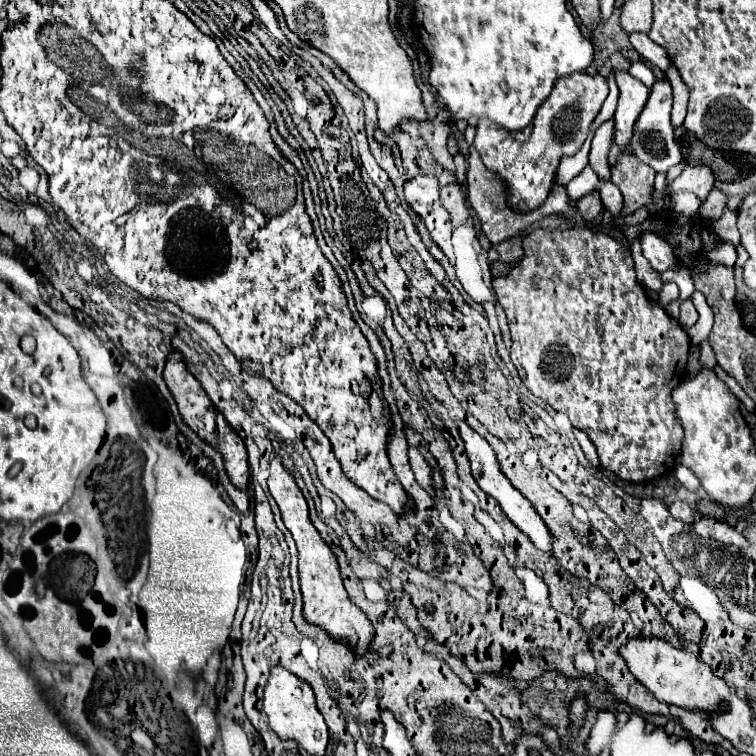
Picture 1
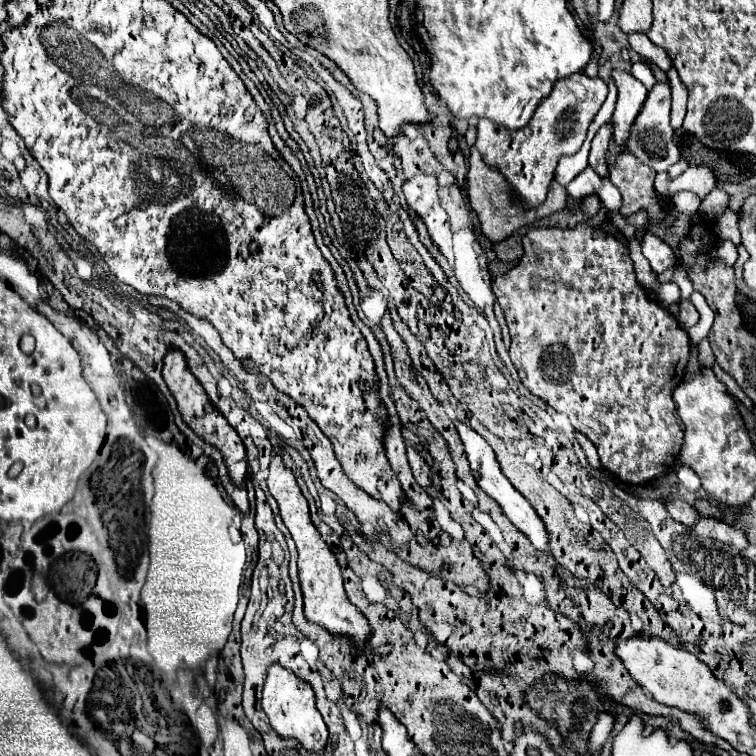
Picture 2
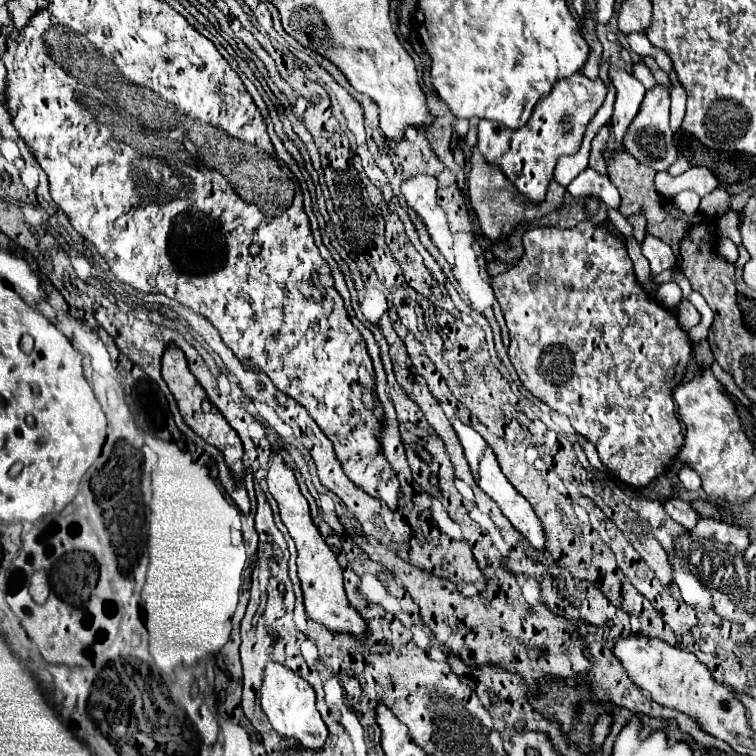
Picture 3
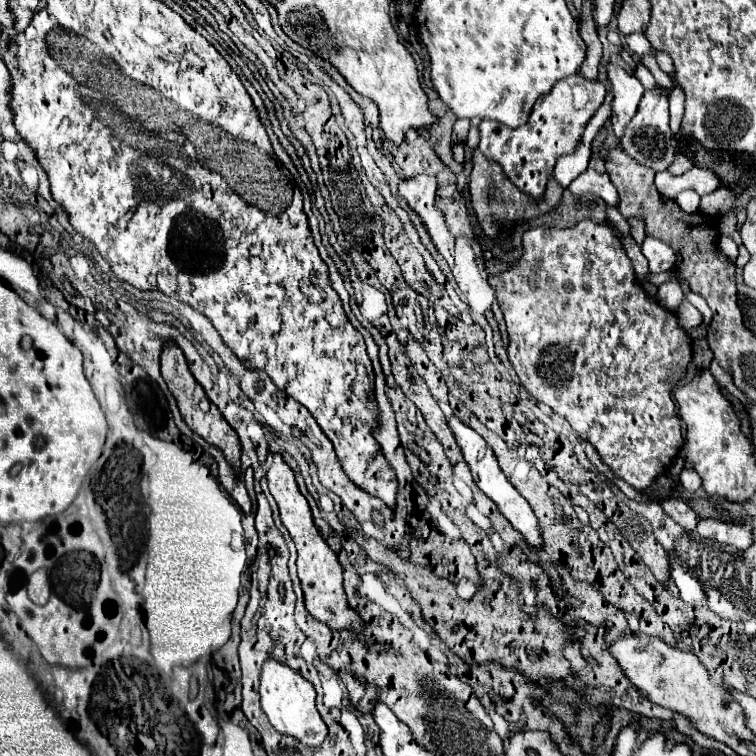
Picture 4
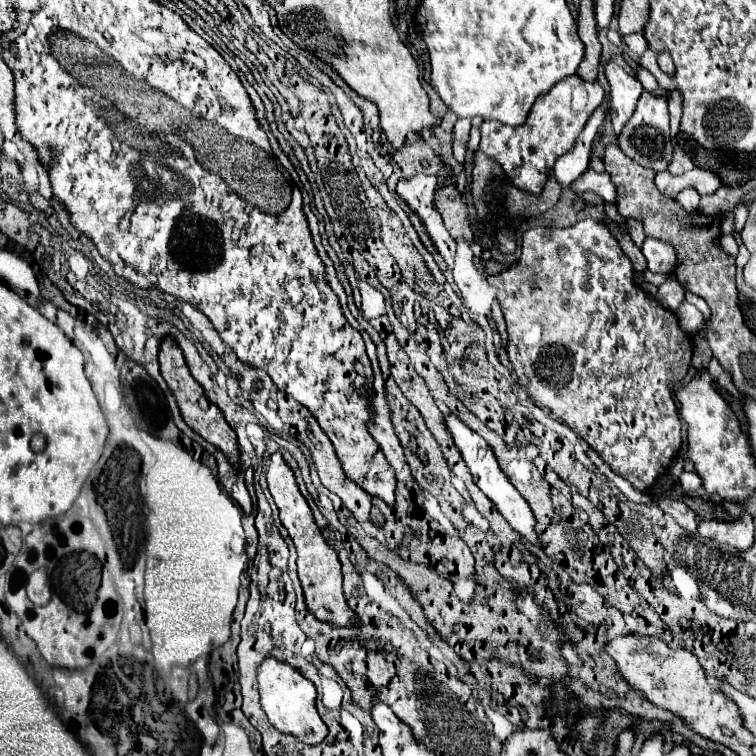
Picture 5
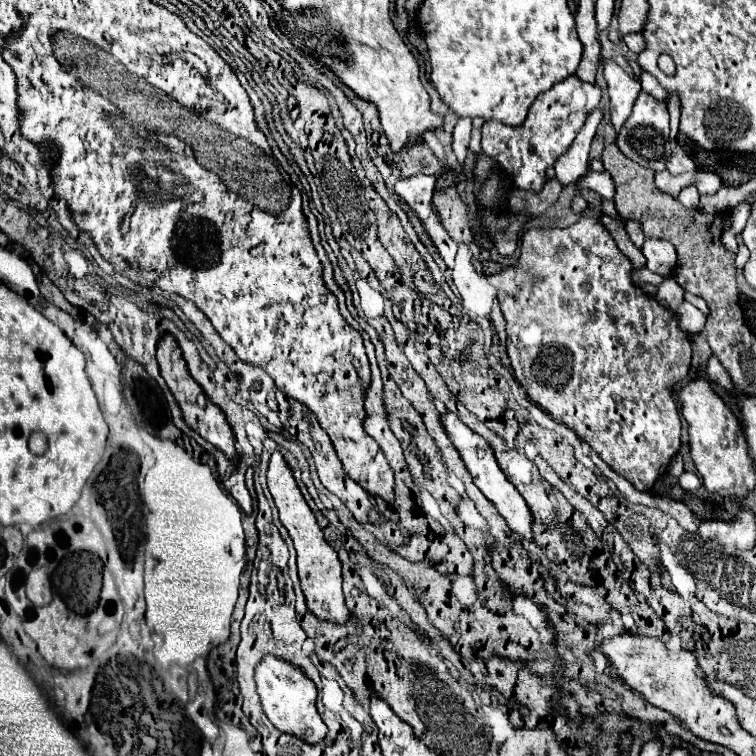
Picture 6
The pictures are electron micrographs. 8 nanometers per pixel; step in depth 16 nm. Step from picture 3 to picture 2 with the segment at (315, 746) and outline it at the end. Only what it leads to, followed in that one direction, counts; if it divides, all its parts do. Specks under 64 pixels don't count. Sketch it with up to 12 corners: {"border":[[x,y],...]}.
{"border":[[274,664],[262,708],[280,738],[324,754],[328,728],[314,690]]}

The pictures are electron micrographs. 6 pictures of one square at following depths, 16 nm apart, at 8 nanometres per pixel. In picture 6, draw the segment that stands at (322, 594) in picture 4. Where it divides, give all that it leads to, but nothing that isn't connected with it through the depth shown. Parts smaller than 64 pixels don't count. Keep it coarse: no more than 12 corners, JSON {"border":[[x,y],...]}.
{"border":[[270,456],[268,490],[298,552],[308,610],[344,626],[338,554],[290,466]]}

